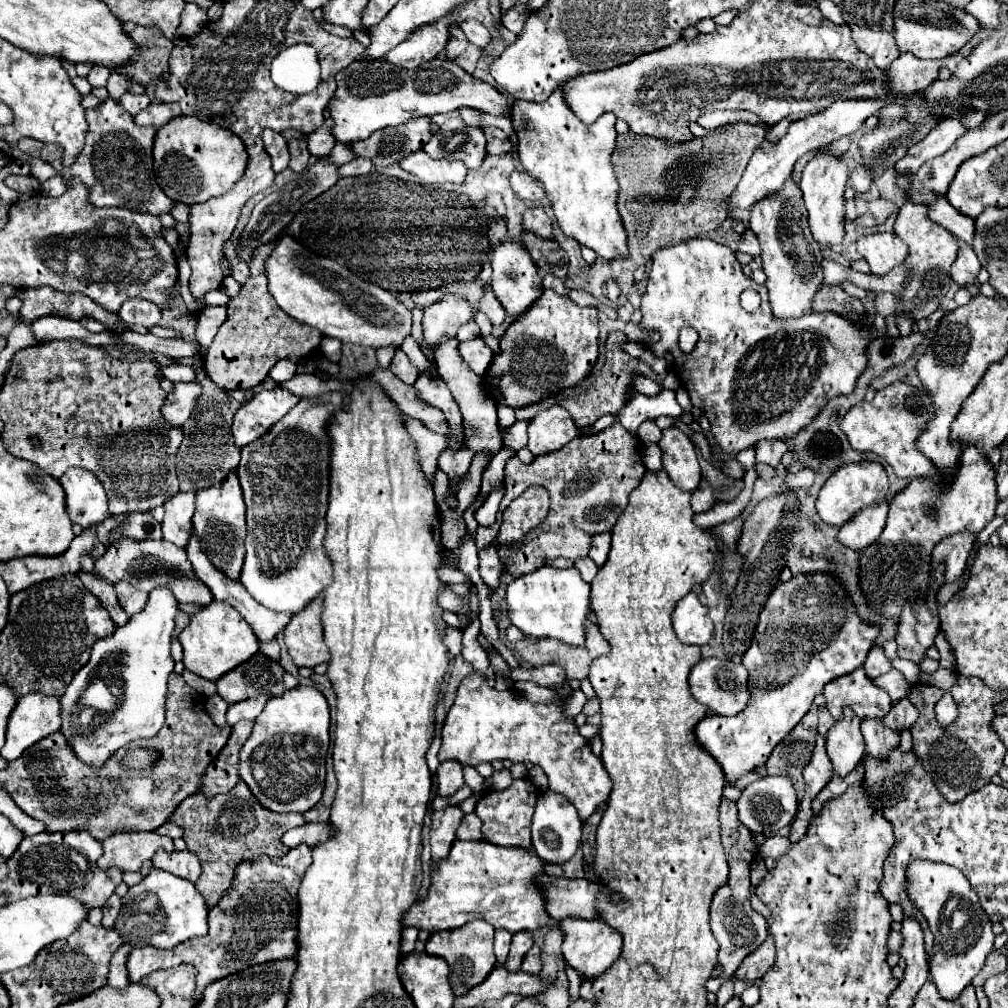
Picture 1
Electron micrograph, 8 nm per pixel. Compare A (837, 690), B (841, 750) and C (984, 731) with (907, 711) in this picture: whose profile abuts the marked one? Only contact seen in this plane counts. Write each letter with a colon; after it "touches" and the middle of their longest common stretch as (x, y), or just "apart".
A: touches (888, 711)
B: apart
C: touches (918, 711)

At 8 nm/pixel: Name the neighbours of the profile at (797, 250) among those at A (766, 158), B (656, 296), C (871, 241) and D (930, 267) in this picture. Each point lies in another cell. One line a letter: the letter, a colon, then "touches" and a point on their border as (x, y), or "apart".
A: touches (771, 193)
B: touches (771, 308)
C: apart
D: touches (822, 270)

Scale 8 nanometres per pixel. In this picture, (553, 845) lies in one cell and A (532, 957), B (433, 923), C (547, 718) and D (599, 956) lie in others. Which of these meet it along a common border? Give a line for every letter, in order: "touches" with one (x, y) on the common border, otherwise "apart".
A: apart
B: touches (538, 856)
C: touches (569, 801)
D: apart

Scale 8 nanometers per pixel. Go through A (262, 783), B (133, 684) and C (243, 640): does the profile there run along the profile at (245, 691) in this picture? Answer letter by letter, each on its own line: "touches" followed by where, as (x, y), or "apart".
A: touches (277, 695)
B: apart
C: touches (236, 666)

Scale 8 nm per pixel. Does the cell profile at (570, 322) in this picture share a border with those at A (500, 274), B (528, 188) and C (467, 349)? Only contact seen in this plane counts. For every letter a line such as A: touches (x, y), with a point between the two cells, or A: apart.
A: touches (531, 306)
B: apart
C: touches (490, 364)

